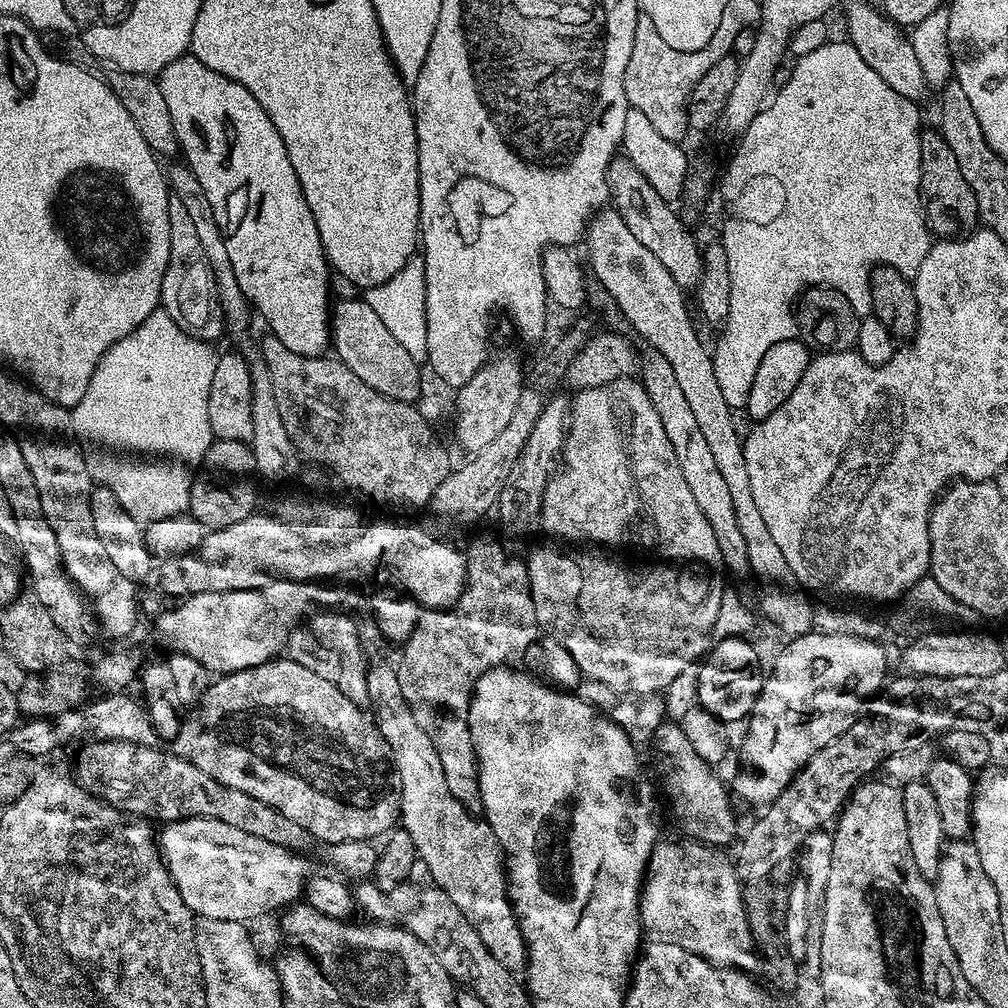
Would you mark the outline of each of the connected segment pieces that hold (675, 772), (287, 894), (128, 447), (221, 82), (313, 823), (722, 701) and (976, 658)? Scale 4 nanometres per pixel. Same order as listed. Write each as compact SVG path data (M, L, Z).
M679 722L660 724L658 730L654 730L650 748L656 751L656 768L660 771L660 784L664 787L665 794L668 795L668 804L672 807L672 812L676 815L681 830L684 831L681 833L685 837L699 840L701 844L728 846L730 843L729 845L731 845L737 839L738 831L736 832L736 812L732 809L733 797L730 795L729 785L727 788L720 781L720 776L716 773L719 771L713 765L702 762L702 758L698 758L698 753L694 751L694 745L686 738Z
M186 818L165 823L161 828L164 829L161 832L159 829L158 847L174 886L178 886L189 910L205 920L253 922L252 920L274 911L275 908L280 910L297 903L301 899L304 885L310 879L307 855L274 846L270 842L262 842L262 838L254 838L254 834L246 834L234 826L226 826L226 822L221 820Z
M157 310L142 322L142 326L138 326L138 330L110 346L94 370L92 384L86 386L86 394L82 394L78 416L80 412L82 419L92 420L93 430L100 432L100 436L92 440L93 446L100 448L96 464L94 460L95 475L101 485L111 486L114 498L122 502L126 514L133 516L142 526L188 512L192 464L199 465L203 461L214 439L208 425L208 399L218 352L212 348L215 347L211 343L195 340L182 331L170 314Z
M191 54L179 56L177 60L170 62L170 66L162 69L158 73L158 83L162 90L162 98L166 98L166 107L170 110L170 122L174 122L174 134L177 142L180 144L183 163L193 172L194 178L202 184L206 197L209 198L210 205L213 206L214 218L217 219L217 224L221 228L221 234L225 238L226 255L230 257L230 266L234 266L234 278L238 278L238 286L242 286L242 294L248 299L249 305L258 313L259 319L261 316L268 323L267 331L271 335L276 336L278 342L282 342L282 346L286 346L286 350L294 350L294 354L302 354L303 356L323 357L325 355L324 351L329 351L330 348L330 299L328 300L328 272L330 273L330 265L328 257L324 255L322 242L318 238L318 226L314 222L314 214L310 214L310 206L306 206L306 198L302 194L302 186L298 182L298 174L294 174L294 166L290 166L290 154L286 154L286 142L282 142L282 134L278 134L278 130L274 130L274 122L270 122L270 114L266 114L266 110L262 110L262 106L258 106L258 98L254 98L254 94L250 94L250 90L246 90L246 86L238 86L238 82L234 82L214 70L210 70L210 66L202 66L202 62L198 62L198 58Z
M273 658L253 668L238 670L237 672L225 672L217 675L215 679L209 683L195 707L183 717L181 728L178 730L177 736L171 740L170 748L176 755L186 758L186 762L198 766L198 770L204 771L205 774L210 774L210 778L214 778L214 782L222 782L222 786L230 786L234 790L242 790L242 794L250 794L250 798L258 798L258 802L266 802L266 806L274 806L274 810L278 810L278 814L286 814L286 818L291 818L292 821L298 822L298 826L302 826L307 830L308 833L312 835L313 841L320 843L321 840L322 843L328 844L328 846L335 846L338 842L346 842L347 840L375 841L377 839L376 836L381 835L380 837L383 837L385 834L391 833L393 829L397 827L400 818L402 778L398 778L398 766L394 766L394 754L390 754L390 746L386 746L386 738L382 738L382 734L377 730L375 719L373 719L361 705L350 702L350 698L346 698L346 694L342 694L342 690L338 690L338 686L334 686L334 682L326 682L326 678L322 678L319 674L314 674L312 671L306 670L306 666L298 666L298 662L287 658Z
M742 636L715 641L698 668L696 703L725 722L751 716L764 685L766 672L763 667L760 669L760 656L750 641Z
M937 630L923 633L911 641L909 648L903 649L903 663L908 663L907 671L917 676L949 676L950 678L982 678L982 674L1005 671L1004 648L992 636L976 630Z

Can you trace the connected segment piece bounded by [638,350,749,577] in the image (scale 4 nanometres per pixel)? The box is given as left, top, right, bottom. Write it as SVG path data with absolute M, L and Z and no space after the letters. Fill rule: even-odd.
M655 350L643 353L638 364L638 379L643 384L646 394L658 413L658 419L662 421L662 427L666 430L666 438L670 438L670 446L674 446L674 458L678 458L678 466L682 470L682 478L686 478L686 486L694 493L694 499L706 514L706 522L714 529L714 538L718 538L718 550L724 559L724 567L729 573L736 576L749 575L748 559L746 558L746 542L742 539L742 530L738 530L738 521L734 514L734 501L730 499L726 481L718 466L714 462L712 452L708 447L705 436L702 434L694 413L686 403L686 398L674 374L674 369L662 354Z

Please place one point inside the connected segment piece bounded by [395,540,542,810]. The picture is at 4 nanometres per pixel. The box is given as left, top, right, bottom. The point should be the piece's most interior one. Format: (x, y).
(493, 623)

